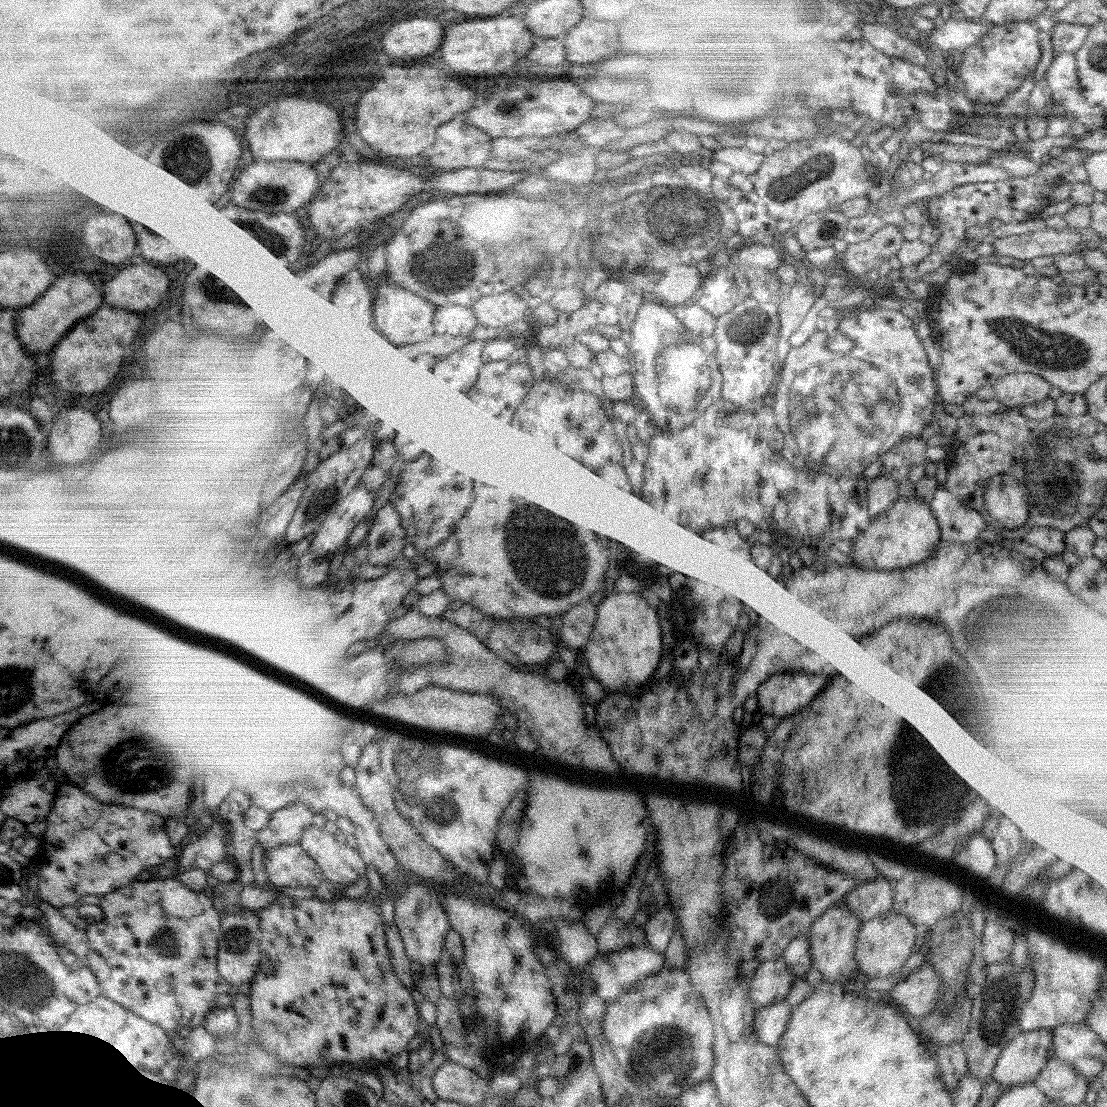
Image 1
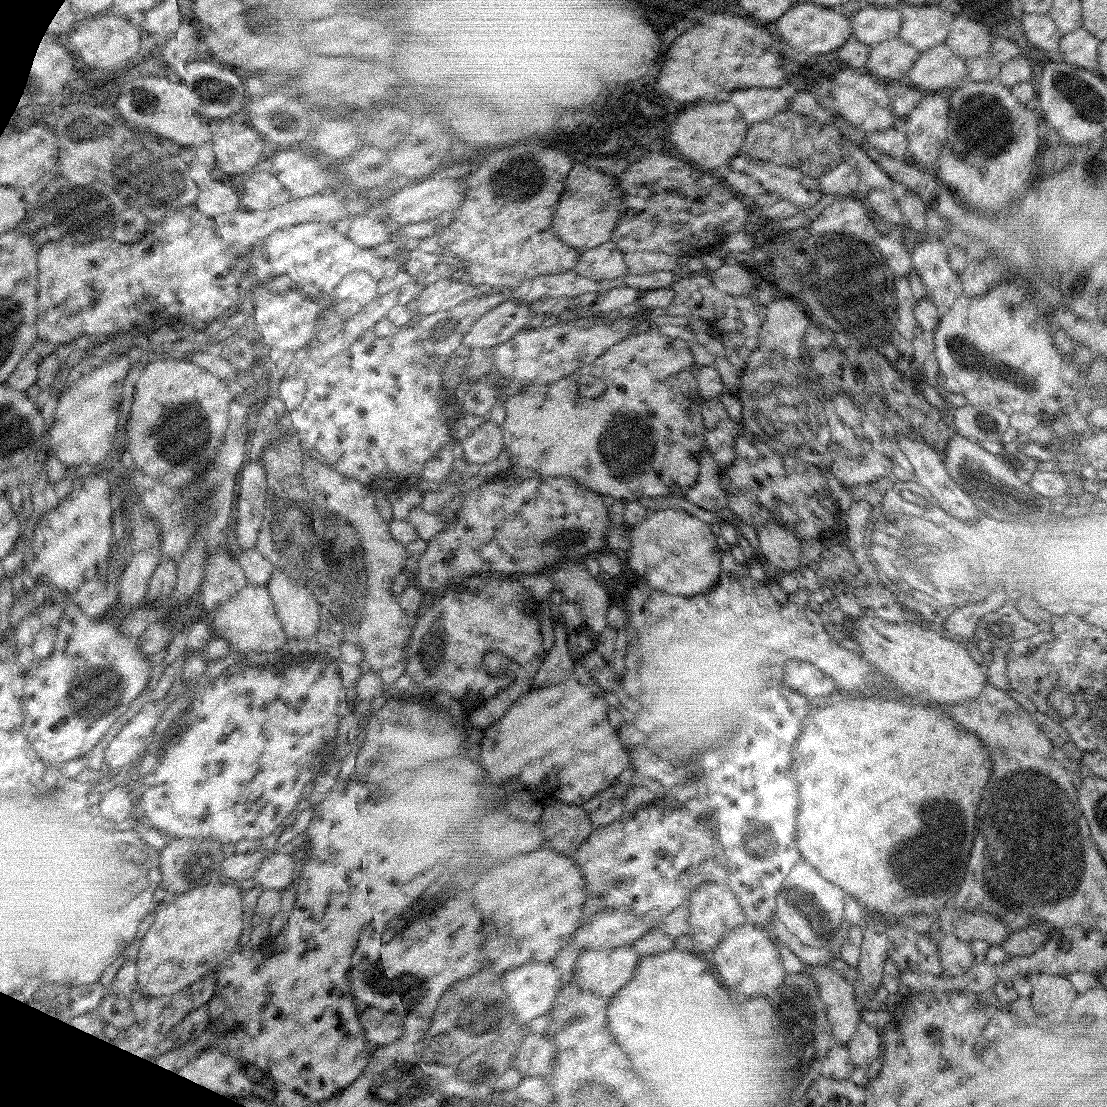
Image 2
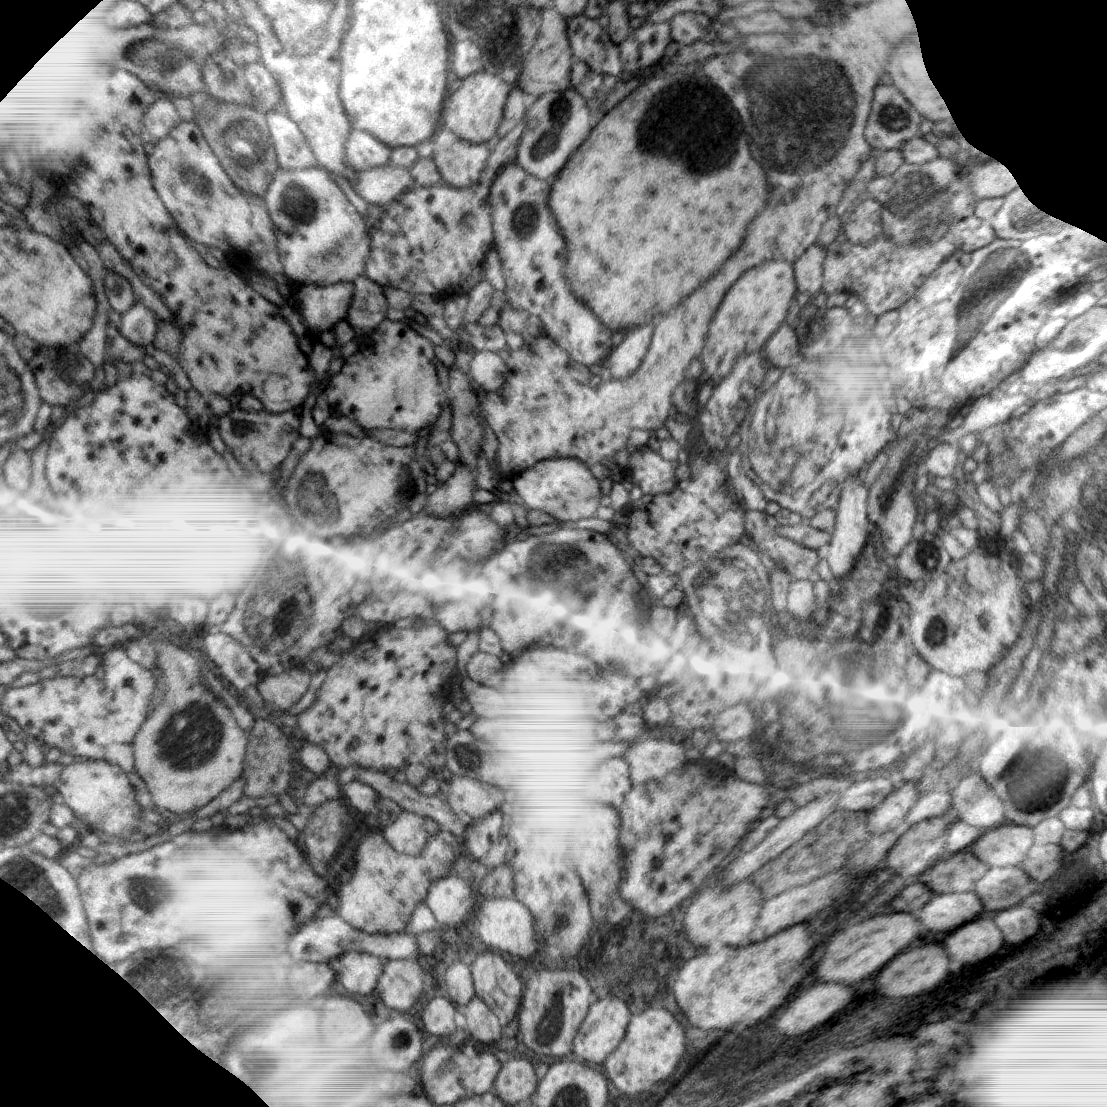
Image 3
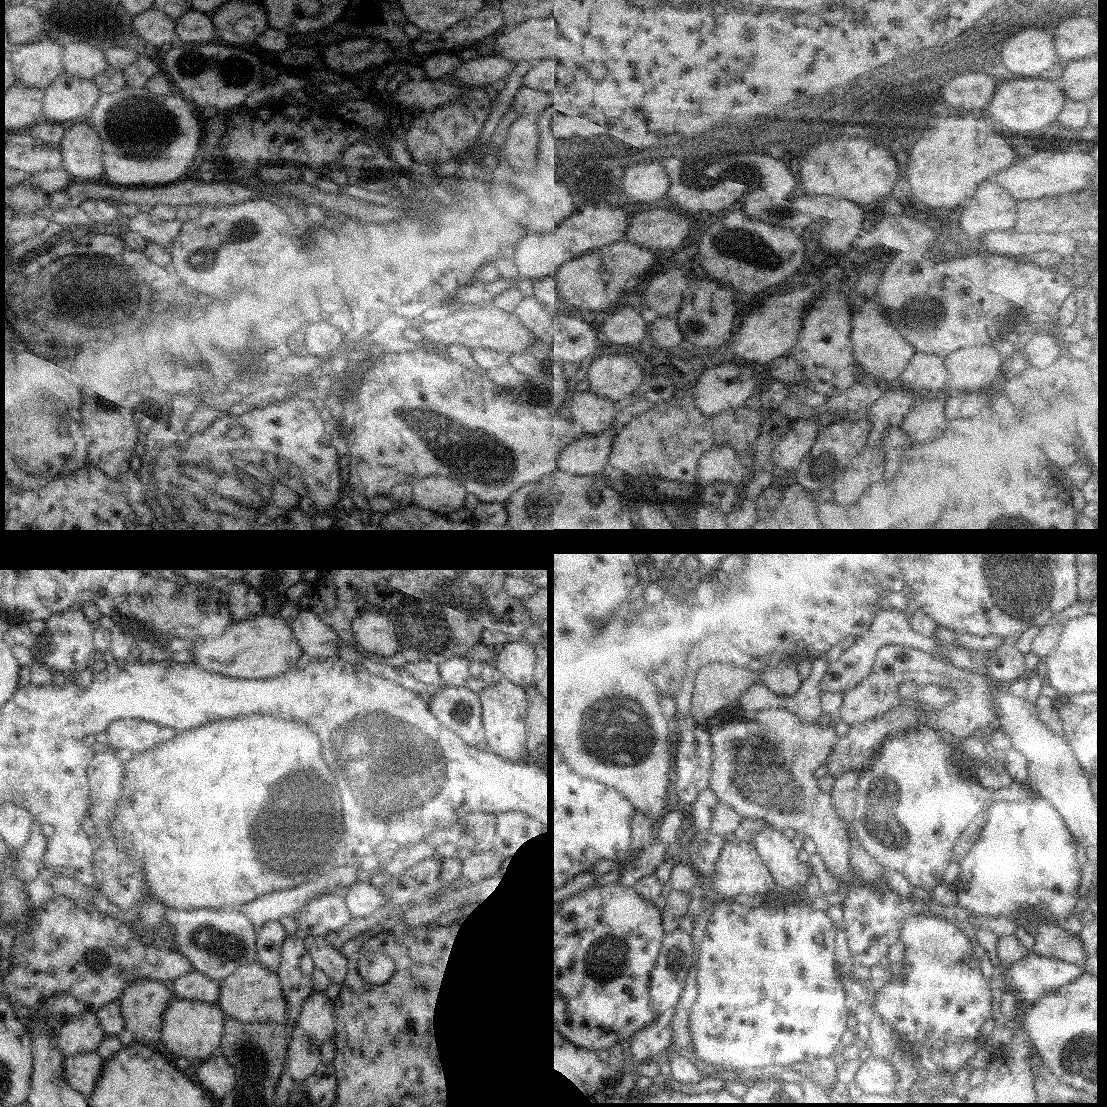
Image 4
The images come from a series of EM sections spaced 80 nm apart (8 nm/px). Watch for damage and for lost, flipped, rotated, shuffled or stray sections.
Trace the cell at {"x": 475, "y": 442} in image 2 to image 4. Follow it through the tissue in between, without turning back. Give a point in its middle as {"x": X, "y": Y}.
{"x": 890, "y": 627}

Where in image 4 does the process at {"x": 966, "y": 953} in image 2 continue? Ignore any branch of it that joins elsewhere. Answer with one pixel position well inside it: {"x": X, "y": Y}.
{"x": 363, "y": 898}

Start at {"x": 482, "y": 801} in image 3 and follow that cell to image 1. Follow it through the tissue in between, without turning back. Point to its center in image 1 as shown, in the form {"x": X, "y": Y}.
{"x": 276, "y": 517}

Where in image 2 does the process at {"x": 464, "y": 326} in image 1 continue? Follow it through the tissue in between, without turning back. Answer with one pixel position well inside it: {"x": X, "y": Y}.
{"x": 599, "y": 262}

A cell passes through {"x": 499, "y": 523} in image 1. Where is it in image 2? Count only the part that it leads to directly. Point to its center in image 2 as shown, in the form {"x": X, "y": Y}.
{"x": 640, "y": 435}

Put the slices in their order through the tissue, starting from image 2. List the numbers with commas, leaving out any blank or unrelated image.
2, 3, 4, 1

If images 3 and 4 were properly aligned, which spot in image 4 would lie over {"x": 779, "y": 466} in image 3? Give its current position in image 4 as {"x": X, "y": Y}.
{"x": 177, "y": 474}

